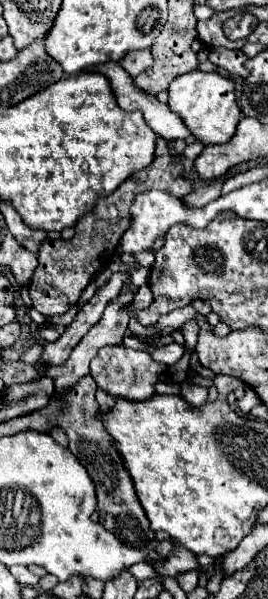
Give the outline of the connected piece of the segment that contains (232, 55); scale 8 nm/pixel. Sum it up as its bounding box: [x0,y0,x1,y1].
[209,48,249,76]

